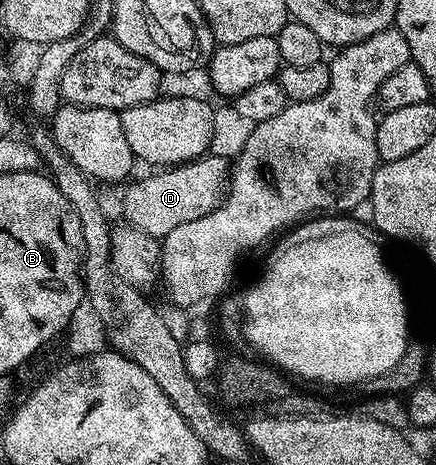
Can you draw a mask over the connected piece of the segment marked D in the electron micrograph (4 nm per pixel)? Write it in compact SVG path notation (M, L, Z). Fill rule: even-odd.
M207 153L192 162L150 172L154 174L148 175L143 182L128 187L126 199L122 202L122 210L126 213L125 221L149 234L151 238L161 240L168 232L172 232L172 228L200 220L200 216L212 213L222 205L232 182L231 163L226 163L220 155L214 153Z

